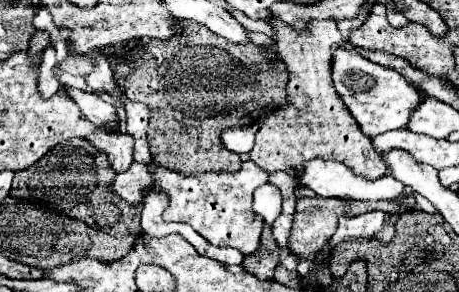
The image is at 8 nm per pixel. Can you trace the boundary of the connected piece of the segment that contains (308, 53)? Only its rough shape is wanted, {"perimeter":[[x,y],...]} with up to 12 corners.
{"perimeter":[[275,19],[289,105],[261,117],[251,159],[301,177],[311,159],[369,181],[387,167],[331,81],[335,21]]}

